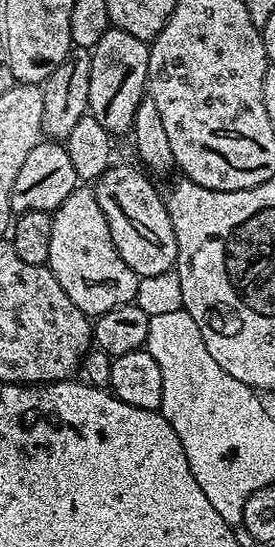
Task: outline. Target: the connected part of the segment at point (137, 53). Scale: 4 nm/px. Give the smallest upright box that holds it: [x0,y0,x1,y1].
[89,27,148,135]

